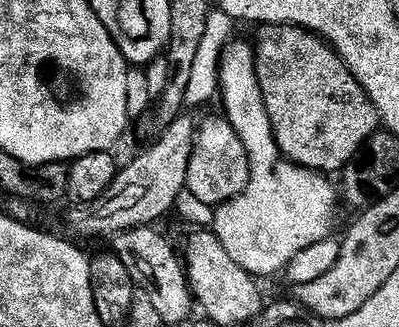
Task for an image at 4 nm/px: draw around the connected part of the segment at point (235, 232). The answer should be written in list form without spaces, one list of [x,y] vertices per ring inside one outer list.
[[[238,40],[230,41],[226,46],[223,56],[221,57],[221,88],[219,91],[219,102],[225,105],[223,110],[224,117],[228,118],[229,123],[235,128],[235,132],[239,132],[239,136],[243,140],[243,148],[247,148],[249,153],[249,183],[243,194],[235,196],[231,200],[227,200],[223,205],[216,207],[216,214],[214,222],[211,227],[214,234],[216,234],[219,244],[223,244],[223,248],[227,248],[227,253],[231,255],[231,260],[235,260],[235,264],[239,264],[239,268],[243,268],[248,274],[254,276],[262,276],[261,274],[277,274],[288,267],[290,260],[299,252],[303,252],[307,248],[311,248],[311,244],[316,242],[323,242],[326,238],[334,233],[333,221],[337,218],[337,202],[339,204],[339,190],[335,185],[333,187],[332,177],[326,176],[324,173],[316,170],[309,170],[306,166],[296,166],[295,163],[289,161],[287,158],[281,157],[281,149],[275,140],[275,132],[271,124],[271,116],[267,116],[267,104],[264,103],[263,92],[259,86],[259,76],[257,75],[257,60],[255,57],[255,50],[252,45],[248,46],[245,42],[237,42]]]

